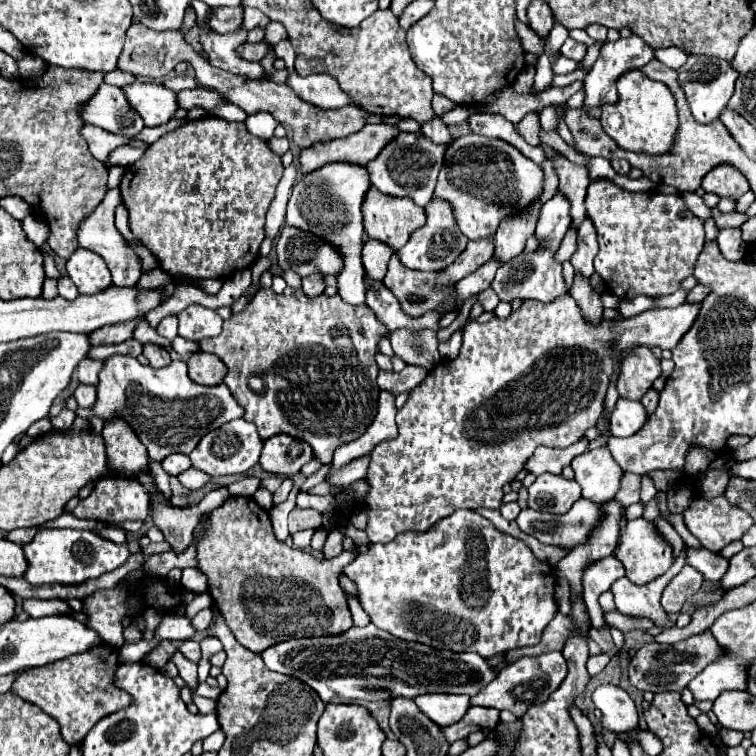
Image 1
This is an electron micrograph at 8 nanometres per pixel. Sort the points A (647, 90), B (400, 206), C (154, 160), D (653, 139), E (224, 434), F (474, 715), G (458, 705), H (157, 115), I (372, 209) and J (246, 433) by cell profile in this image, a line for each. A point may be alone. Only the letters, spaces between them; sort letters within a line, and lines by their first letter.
A D
B I
C
E J
F
G
H

